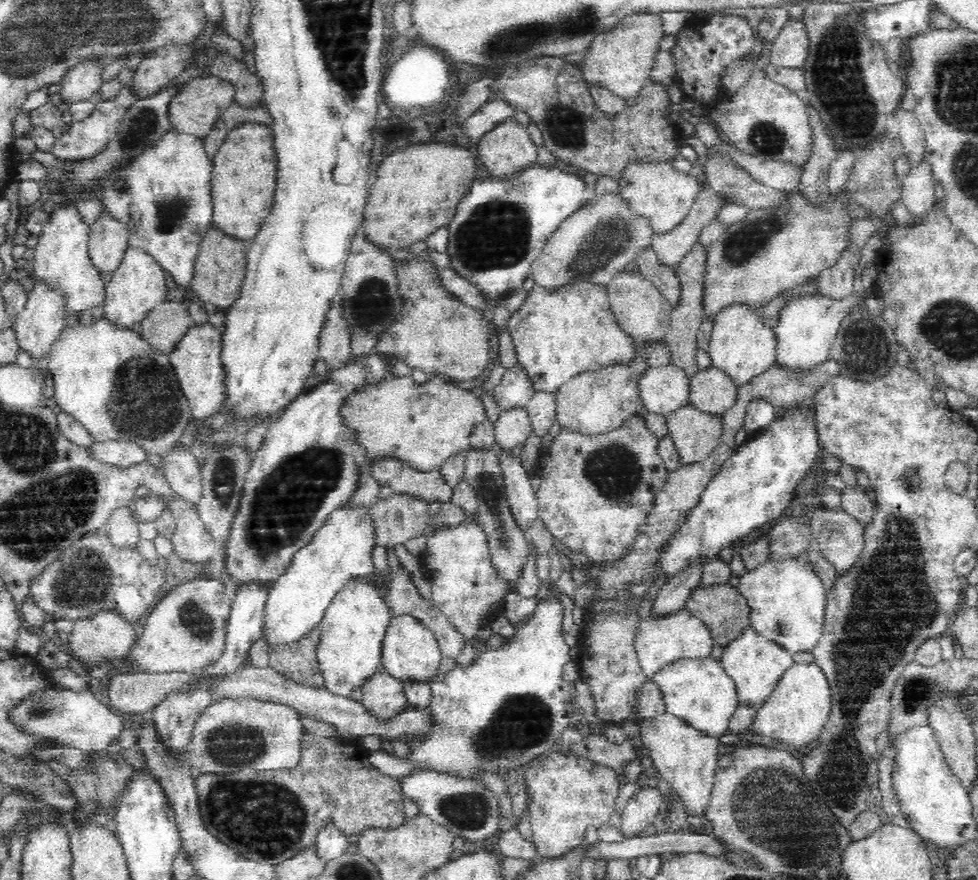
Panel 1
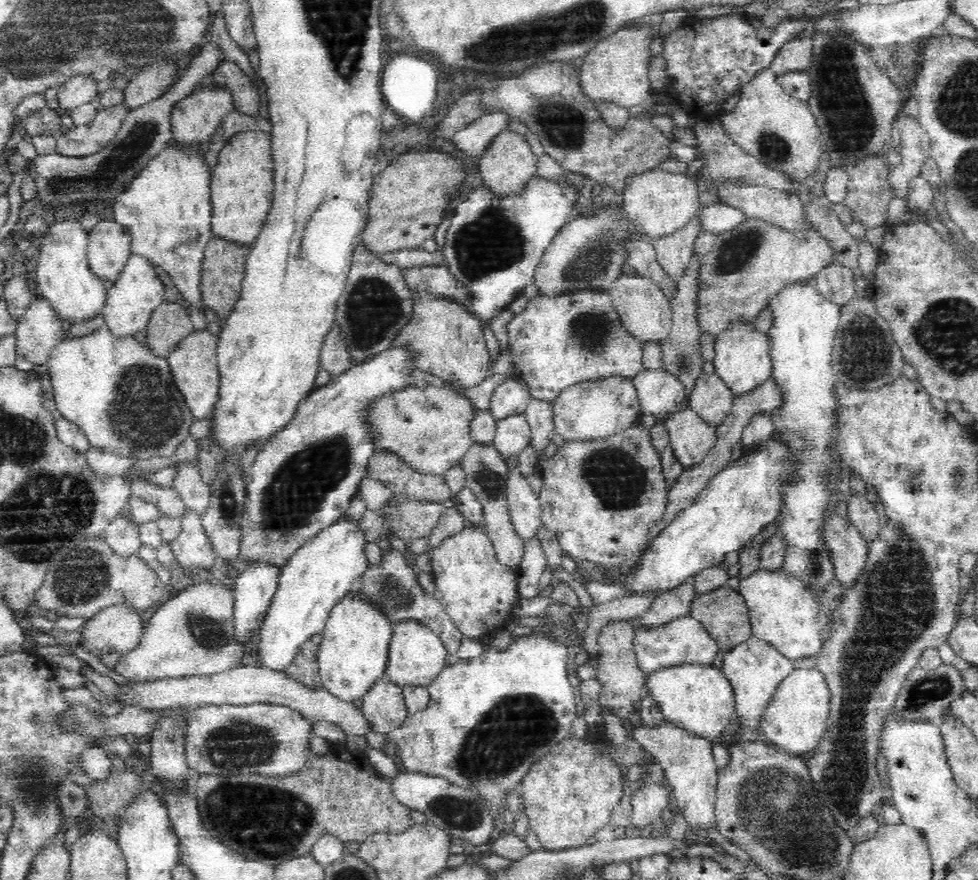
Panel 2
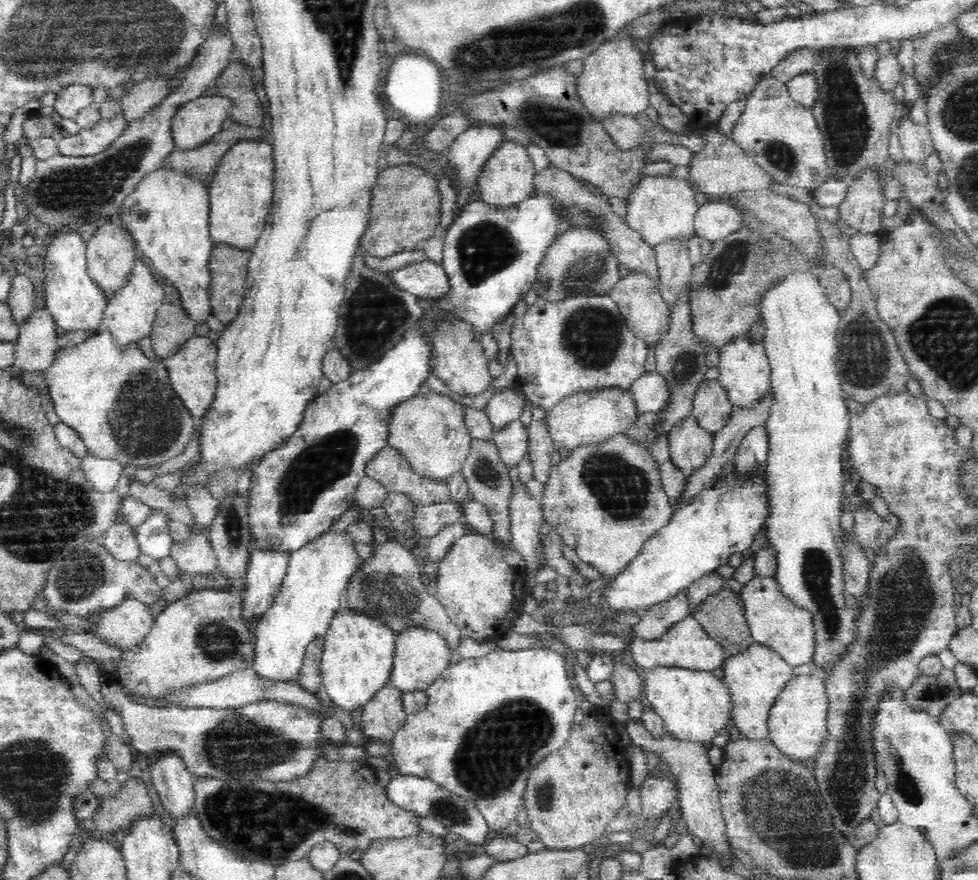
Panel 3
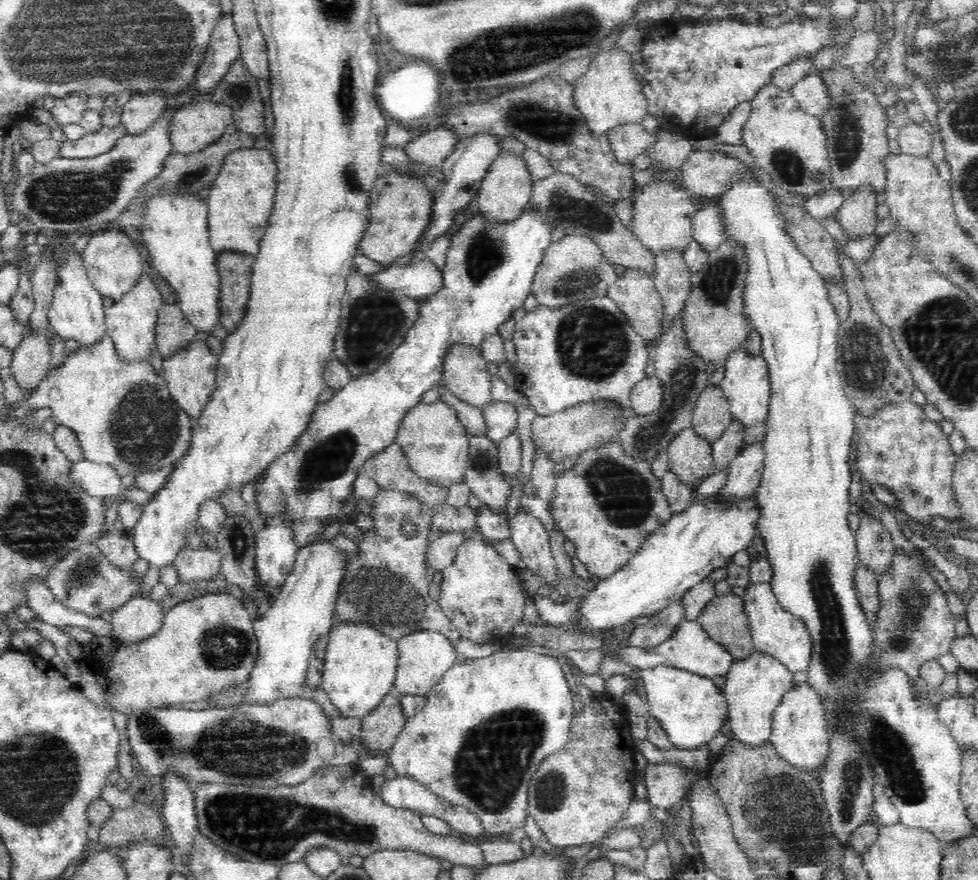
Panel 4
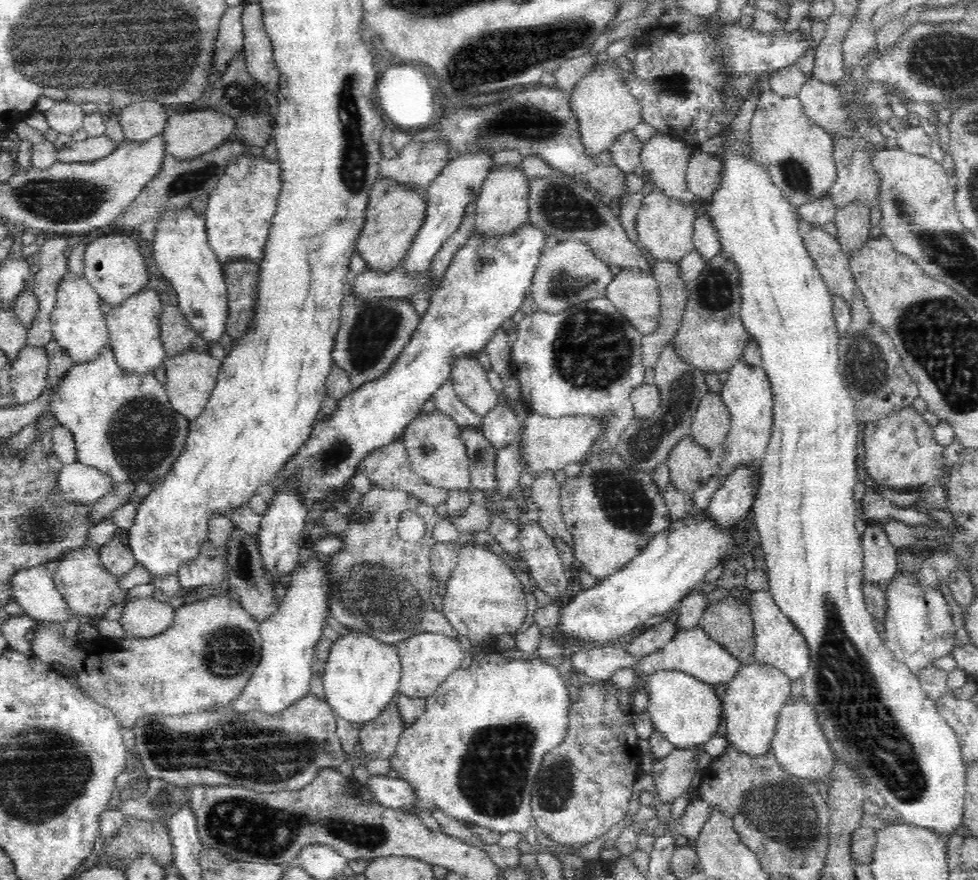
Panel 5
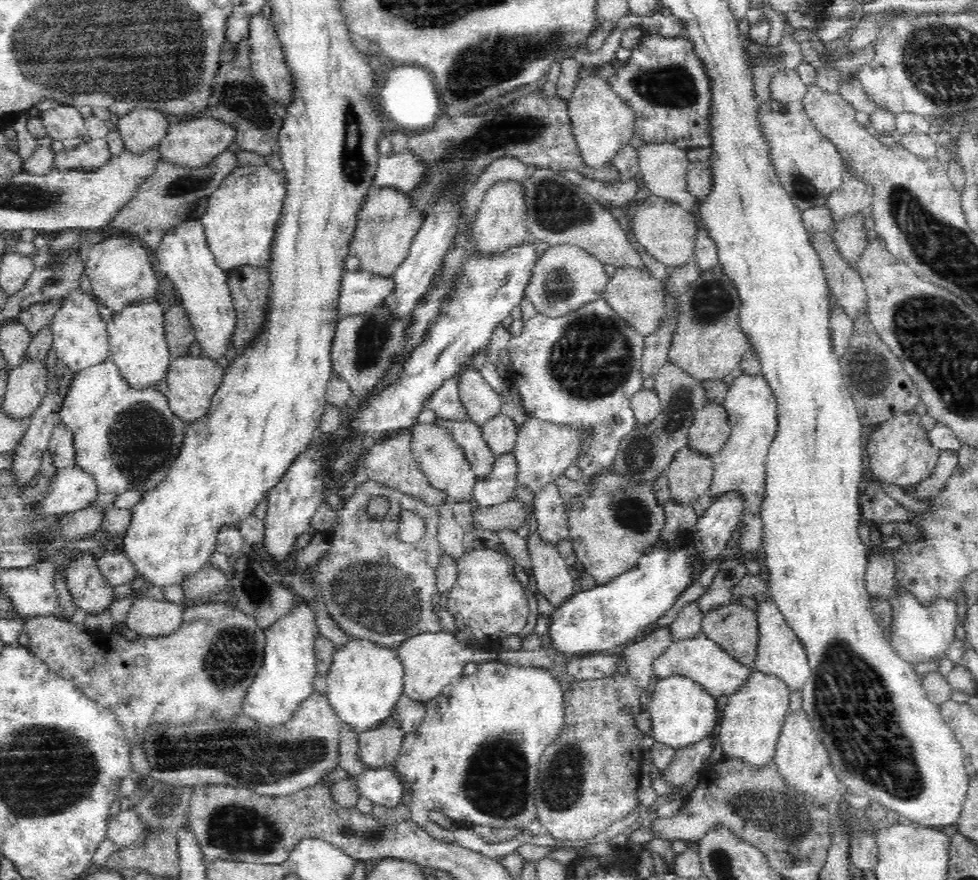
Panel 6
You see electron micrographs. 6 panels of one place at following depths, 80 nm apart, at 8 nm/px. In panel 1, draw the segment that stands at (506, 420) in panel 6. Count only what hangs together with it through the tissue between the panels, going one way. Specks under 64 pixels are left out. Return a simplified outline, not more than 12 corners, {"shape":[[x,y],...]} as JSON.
{"shape":[[517,362],[494,388],[500,410],[526,407],[534,385]]}

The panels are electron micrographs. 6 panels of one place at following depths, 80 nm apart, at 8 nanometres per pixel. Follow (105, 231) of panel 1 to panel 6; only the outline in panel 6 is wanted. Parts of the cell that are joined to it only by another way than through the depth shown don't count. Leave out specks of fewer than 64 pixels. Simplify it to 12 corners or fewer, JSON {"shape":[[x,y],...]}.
{"shape":[[134,236],[94,242],[84,273],[116,312],[156,297],[159,283]]}

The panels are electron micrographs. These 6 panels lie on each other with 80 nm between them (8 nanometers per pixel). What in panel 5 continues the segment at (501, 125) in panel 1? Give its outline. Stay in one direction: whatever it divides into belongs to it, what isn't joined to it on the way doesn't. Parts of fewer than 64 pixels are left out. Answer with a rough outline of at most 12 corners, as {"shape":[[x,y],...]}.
{"shape":[[496,166],[476,201],[475,228],[512,234],[528,219],[531,180]]}

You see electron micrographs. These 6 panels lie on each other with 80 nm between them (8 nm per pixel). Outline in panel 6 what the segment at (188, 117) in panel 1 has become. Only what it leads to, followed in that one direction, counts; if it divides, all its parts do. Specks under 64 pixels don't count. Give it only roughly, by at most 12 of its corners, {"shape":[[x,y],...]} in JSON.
{"shape":[[204,116],[168,127],[160,158],[200,168],[231,144],[236,127]]}

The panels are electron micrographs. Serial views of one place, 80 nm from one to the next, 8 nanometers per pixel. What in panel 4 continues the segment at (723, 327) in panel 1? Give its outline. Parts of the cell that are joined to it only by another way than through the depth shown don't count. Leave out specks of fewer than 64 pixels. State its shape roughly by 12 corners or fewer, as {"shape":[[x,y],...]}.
{"shape":[[744,344],[723,362],[721,387],[748,441],[762,441],[771,397],[762,353]]}

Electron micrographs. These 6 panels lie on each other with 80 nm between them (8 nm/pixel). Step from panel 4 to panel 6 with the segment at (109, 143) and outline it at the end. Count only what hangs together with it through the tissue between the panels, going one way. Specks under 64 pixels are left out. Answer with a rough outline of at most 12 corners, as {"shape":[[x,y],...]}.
{"shape":[[106,137],[82,141],[55,156],[59,170],[96,170],[110,158]]}

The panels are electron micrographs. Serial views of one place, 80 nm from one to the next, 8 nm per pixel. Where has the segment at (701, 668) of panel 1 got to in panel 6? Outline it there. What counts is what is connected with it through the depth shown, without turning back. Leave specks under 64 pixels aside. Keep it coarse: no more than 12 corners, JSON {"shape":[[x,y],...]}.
{"shape":[[678,674],[656,678],[654,740],[678,750],[712,737],[718,700]]}

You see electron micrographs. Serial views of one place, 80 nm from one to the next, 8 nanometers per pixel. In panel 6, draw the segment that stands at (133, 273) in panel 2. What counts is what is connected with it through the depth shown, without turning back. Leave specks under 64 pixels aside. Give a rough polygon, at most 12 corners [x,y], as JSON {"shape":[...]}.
{"shape":[[140,299],[107,323],[130,385],[158,385],[171,358],[164,310]]}

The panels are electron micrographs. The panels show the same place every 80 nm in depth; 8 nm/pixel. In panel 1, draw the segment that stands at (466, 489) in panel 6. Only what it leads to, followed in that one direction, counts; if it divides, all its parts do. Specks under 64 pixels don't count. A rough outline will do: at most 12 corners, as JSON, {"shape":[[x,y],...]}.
{"shape":[[440,375],[365,382],[339,415],[364,468],[440,469],[487,419]]}

